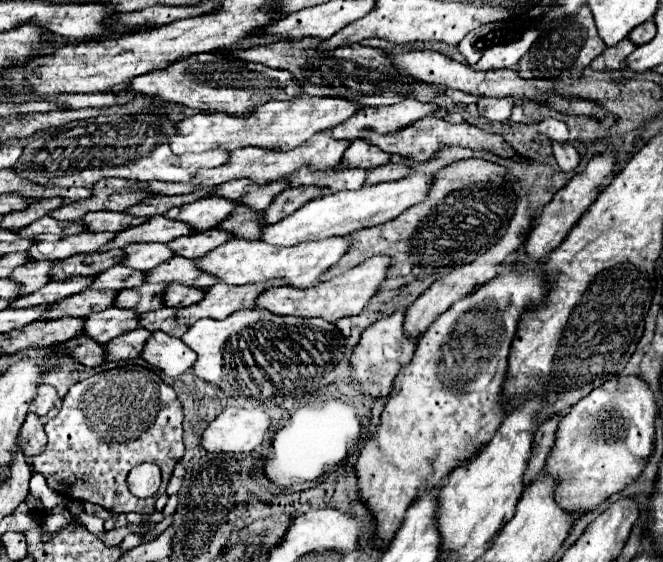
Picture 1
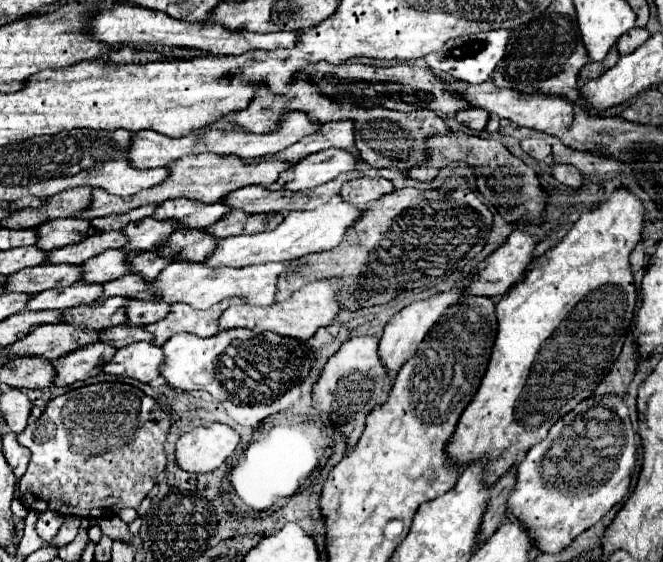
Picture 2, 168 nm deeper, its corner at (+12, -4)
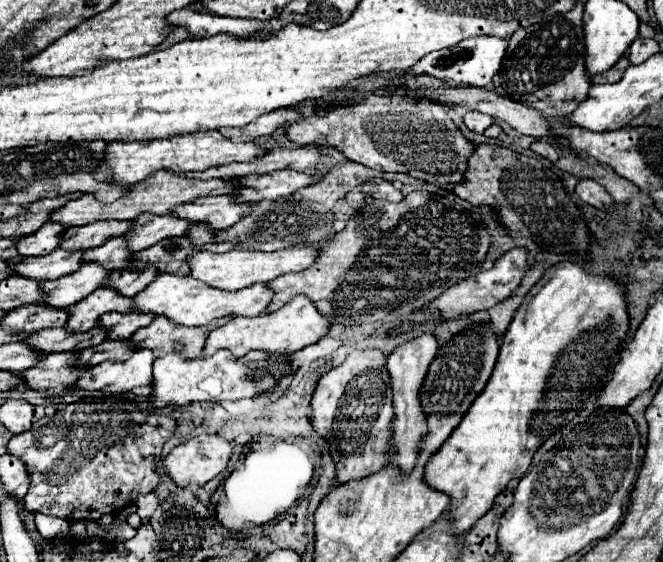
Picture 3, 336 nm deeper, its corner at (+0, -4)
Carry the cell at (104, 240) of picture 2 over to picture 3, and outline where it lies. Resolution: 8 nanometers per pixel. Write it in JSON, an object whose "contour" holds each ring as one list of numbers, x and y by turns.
{"contour":[[56,248,46,256,28,256,24,260,12,260,12,264,20,264,20,268,16,268,16,274,20,276,34,276,34,280,56,280,68,272,76,272,76,268,84,264,82,254,82,250,68,252,64,248]]}

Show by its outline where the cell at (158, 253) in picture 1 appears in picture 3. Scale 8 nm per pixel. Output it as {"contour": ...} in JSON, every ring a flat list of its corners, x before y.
{"contour":[[86,262,82,264,80,270,56,278,56,280,46,280,44,288,48,288,48,300,50,304,56,304,60,308,72,306,80,300,84,300,84,296,92,294,96,288,102,288,108,284,112,270,104,268,100,262]]}

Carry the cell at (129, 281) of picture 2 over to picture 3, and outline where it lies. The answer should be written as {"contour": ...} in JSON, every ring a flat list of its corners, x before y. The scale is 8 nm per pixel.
{"contour":[[98,288,92,292,92,296,80,300,78,304,72,304,72,316,68,318,68,328,80,328,80,332,86,332,88,328,94,328,98,318,106,312,134,312,134,300,128,296,122,296,114,288]]}

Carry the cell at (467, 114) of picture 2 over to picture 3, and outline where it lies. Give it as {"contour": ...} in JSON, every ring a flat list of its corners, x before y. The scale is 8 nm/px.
{"contour":[[468,112,464,116,464,124,466,124,466,128,482,134,490,124,494,124,494,118,488,114,480,114,480,112]]}

